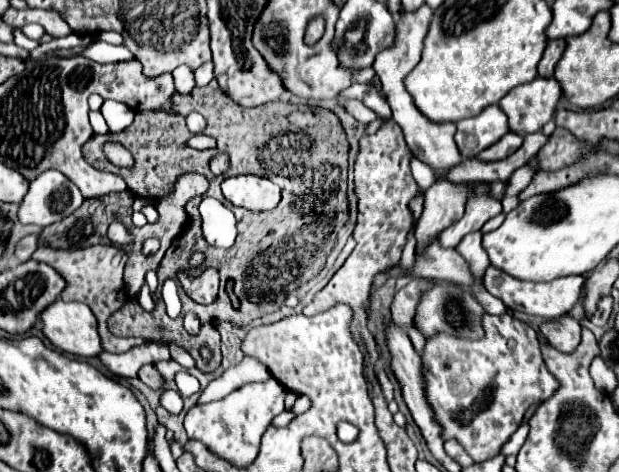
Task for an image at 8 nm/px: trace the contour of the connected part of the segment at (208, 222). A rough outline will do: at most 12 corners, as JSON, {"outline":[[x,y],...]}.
{"outline":[[204,196],[202,230],[212,246],[230,248],[238,234],[234,214]]}

